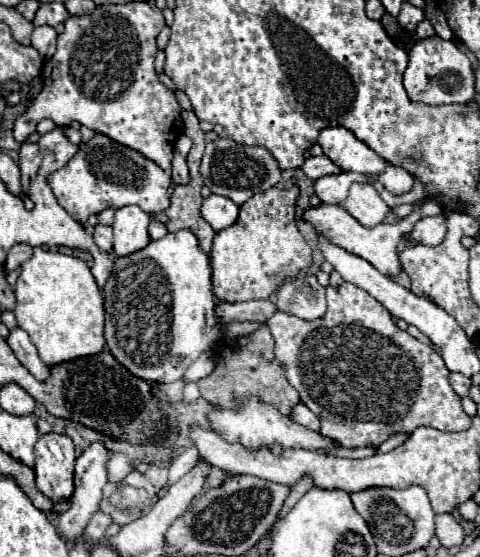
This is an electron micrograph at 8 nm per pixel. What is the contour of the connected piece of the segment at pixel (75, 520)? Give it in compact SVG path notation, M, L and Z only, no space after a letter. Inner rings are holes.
M95 441L91 443L79 457L77 457L77 463L75 463L75 491L71 495L71 507L57 515L55 519L55 529L57 529L57 535L65 541L75 541L77 537L81 537L81 533L85 531L87 523L91 521L93 513L99 511L99 503L101 503L101 497L103 497L103 487L107 483L107 461L111 459L111 451L101 443L101 441Z

